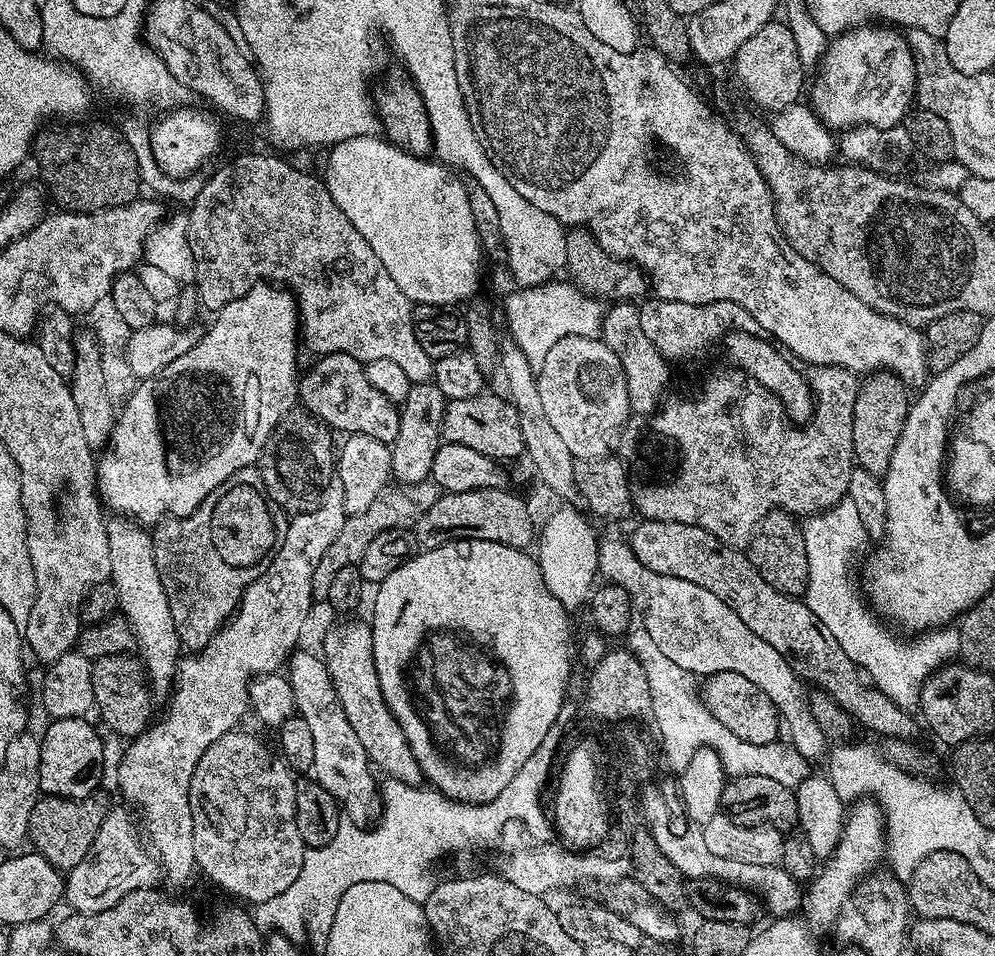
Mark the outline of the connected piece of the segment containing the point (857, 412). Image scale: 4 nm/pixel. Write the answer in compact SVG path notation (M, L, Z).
M877 370L861 383L860 393L854 402L854 434L852 435L854 450L852 454L858 467L878 478L888 473L894 446L898 446L902 426L908 417L910 396L907 396L904 391L906 391L904 381L899 380L893 372Z

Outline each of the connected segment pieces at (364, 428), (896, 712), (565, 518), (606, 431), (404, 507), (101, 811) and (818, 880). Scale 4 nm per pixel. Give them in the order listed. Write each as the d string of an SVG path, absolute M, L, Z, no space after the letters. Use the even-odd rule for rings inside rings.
M332 352L329 356L320 356L317 361L298 380L298 400L303 411L311 412L337 433L378 438L378 442L391 446L394 438L398 438L400 408L392 404L386 394L370 386L364 364L345 352Z
M641 519L639 523L632 532L630 543L632 552L638 562L646 566L646 570L686 578L686 582L694 582L694 586L703 586L710 590L710 594L722 598L722 602L726 602L726 606L730 606L730 610L734 610L734 614L738 614L738 618L742 618L742 622L746 622L746 626L750 626L750 630L754 630L762 642L770 642L774 650L788 657L801 680L809 685L817 684L814 686L829 695L857 725L860 723L892 740L915 738L917 717L890 702L890 698L886 698L886 694L874 686L864 685L860 681L861 673L856 663L846 655L842 646L838 646L834 634L830 634L830 630L818 622L803 599L774 590L762 578L762 574L758 574L743 551L726 546L714 538L714 534L698 526L646 519Z
M560 506L546 522L538 534L537 564L543 574L544 584L564 608L575 610L589 601L594 590L594 580L598 578L600 565L599 537L589 522L572 506Z
M567 336L554 342L538 366L536 385L538 394L542 394L546 418L550 418L554 430L570 446L573 458L594 460L609 455L608 435L619 433L629 423L632 403L622 362L603 338Z
M431 478L403 486L392 482L380 491L378 498L374 498L374 502L370 502L368 509L362 510L362 514L349 516L348 521L342 526L338 538L334 538L334 542L330 542L326 554L322 554L322 559L318 562L318 570L314 570L313 601L327 601L330 581L333 580L334 574L338 574L338 570L342 570L342 566L359 565L362 554L366 554L370 542L374 542L374 538L378 538L378 534L395 528L415 529L418 518L422 518L422 514L426 514L426 510L430 510L430 506L434 506L434 502L438 502L441 495L439 485Z
M104 790L91 792L86 798L71 800L61 796L41 795L30 814L28 840L31 847L46 857L55 868L71 870L86 858L110 807Z
M861 798L847 809L844 818L844 833L833 850L831 856L823 861L822 867L812 877L806 888L806 895L802 900L803 915L816 920L820 928L828 928L841 919L840 911L844 903L849 903L850 897L855 893L856 885L873 871L879 860L886 856L886 825L884 823L884 810L877 801L871 798Z

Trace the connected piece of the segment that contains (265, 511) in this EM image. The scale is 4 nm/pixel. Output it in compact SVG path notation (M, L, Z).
M229 483L215 497L216 504L211 505L210 534L214 538L218 554L222 554L228 566L243 570L254 567L260 559L263 561L277 547L278 528L276 532L276 520L272 517L272 508L268 505L263 490L256 484L236 483Z

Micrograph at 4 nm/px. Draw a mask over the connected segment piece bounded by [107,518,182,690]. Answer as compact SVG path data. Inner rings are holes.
M127 518L107 521L110 542L111 582L117 588L119 611L132 623L139 655L144 655L148 676L156 688L173 687L176 669L182 659L182 641L170 614L170 602L160 581L158 566L152 549L152 537L141 525Z

